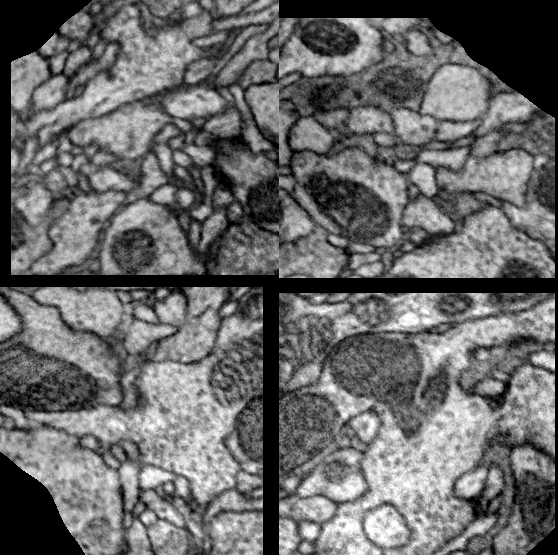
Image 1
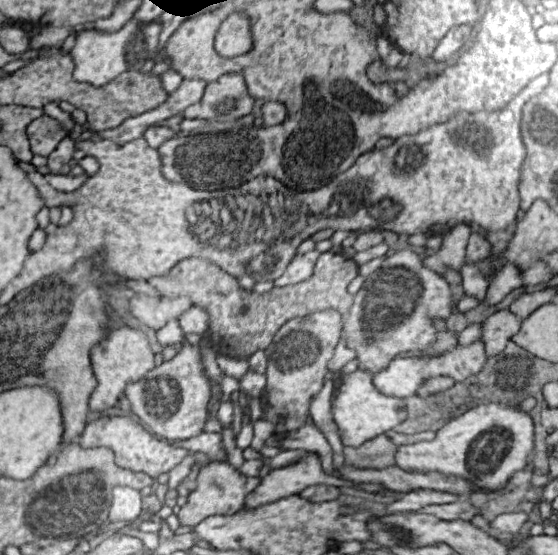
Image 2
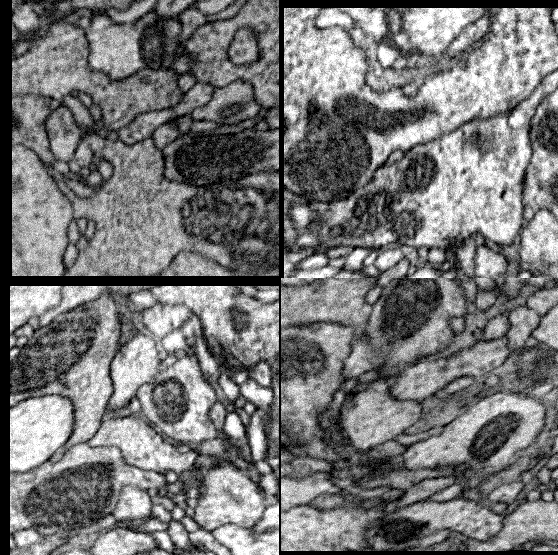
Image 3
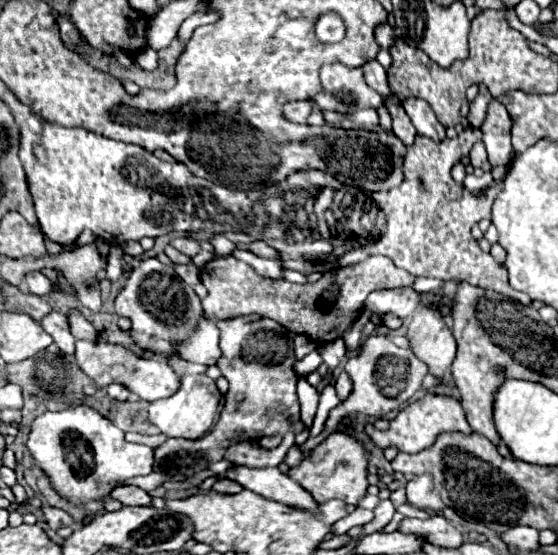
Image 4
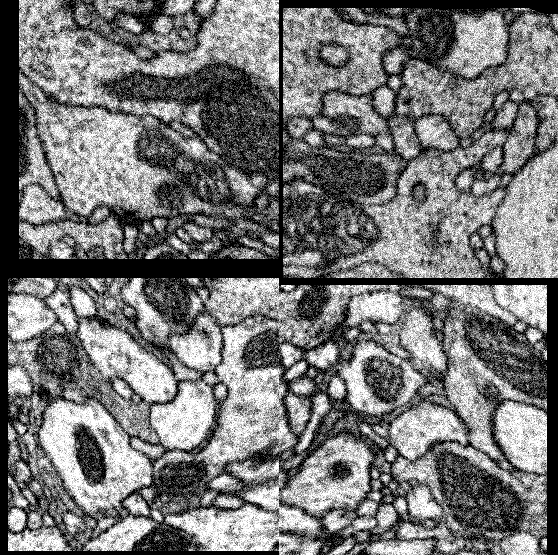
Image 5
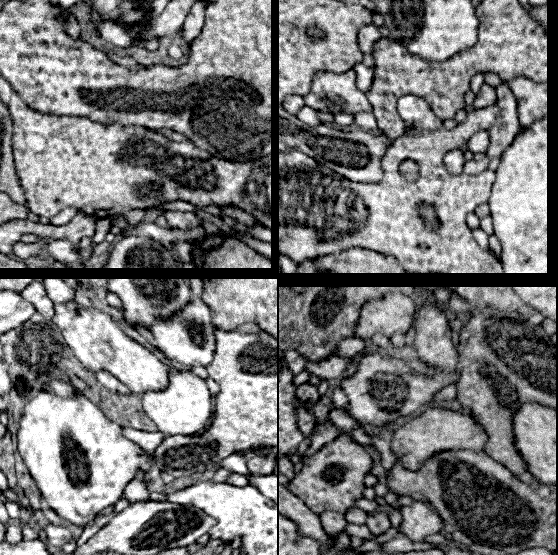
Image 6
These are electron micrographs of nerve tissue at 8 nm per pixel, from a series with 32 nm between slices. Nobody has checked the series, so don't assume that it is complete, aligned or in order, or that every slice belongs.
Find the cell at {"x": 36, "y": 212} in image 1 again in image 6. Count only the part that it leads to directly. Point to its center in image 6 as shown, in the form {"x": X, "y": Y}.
{"x": 421, "y": 520}

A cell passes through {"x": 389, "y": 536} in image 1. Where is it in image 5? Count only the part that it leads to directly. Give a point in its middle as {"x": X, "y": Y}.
{"x": 334, "y": 55}

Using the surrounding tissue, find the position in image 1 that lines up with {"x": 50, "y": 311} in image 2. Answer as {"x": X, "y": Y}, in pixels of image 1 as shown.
{"x": 63, "y": 380}

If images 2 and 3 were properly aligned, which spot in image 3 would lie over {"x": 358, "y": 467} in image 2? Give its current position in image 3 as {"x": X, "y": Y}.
{"x": 366, "y": 476}

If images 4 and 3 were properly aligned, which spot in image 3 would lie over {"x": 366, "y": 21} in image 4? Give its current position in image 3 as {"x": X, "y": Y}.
{"x": 211, "y": 46}

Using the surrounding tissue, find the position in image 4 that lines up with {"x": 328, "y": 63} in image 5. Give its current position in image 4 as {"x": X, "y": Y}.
{"x": 323, "y": 36}

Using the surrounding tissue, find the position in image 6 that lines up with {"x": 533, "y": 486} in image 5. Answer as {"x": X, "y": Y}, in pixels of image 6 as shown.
{"x": 550, "y": 499}

